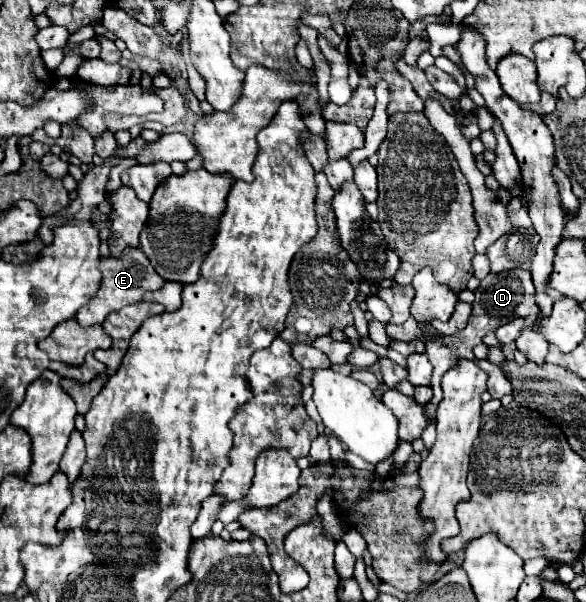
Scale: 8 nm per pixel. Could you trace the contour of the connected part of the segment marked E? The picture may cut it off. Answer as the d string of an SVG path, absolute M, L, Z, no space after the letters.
M124 249L118 259L116 257L104 257L100 263L100 271L102 271L102 283L100 283L96 295L76 315L80 325L102 323L108 313L118 311L126 305L140 303L146 291L156 291L164 285L164 279L154 271L152 263L148 261L148 257L140 249Z

